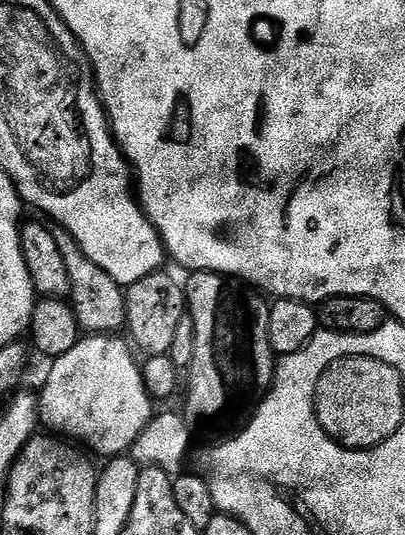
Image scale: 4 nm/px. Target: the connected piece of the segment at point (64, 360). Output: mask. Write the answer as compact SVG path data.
M116 333L89 334L87 337L82 337L74 345L74 349L70 349L70 353L62 353L51 360L52 368L44 379L44 388L38 391L39 422L43 426L45 423L48 426L45 428L69 440L79 441L89 452L97 451L98 454L104 455L103 457L115 457L131 452L132 446L136 444L138 437L147 429L148 423L154 417L154 410L152 411L154 400L144 384L141 364L138 359L136 363L135 357L132 356L133 348L129 340L120 338L124 337Z

